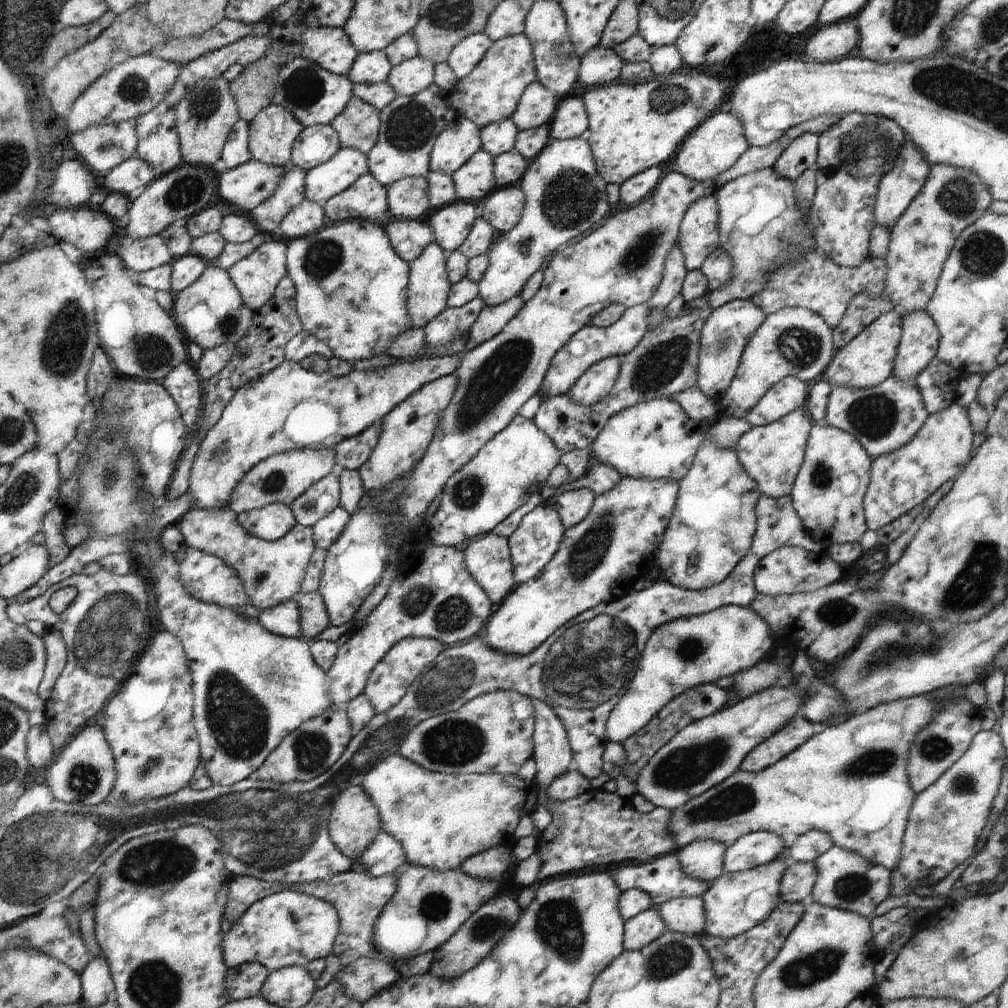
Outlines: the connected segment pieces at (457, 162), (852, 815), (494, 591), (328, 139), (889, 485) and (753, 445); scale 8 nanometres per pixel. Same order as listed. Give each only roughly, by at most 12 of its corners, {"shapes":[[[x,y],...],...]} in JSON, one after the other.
{"shapes":[[[464,117],[436,138],[429,170],[451,176],[481,149]],[[918,695],[672,811],[676,852],[811,830],[896,870]],[[488,533],[463,553],[497,607],[516,587],[507,537]],[[330,125],[303,127],[291,164],[309,171],[341,149]],[[952,403],[910,444],[871,460],[863,500],[878,532],[920,506],[974,455]],[[804,408],[736,442],[761,494],[789,496],[813,425]]]}

